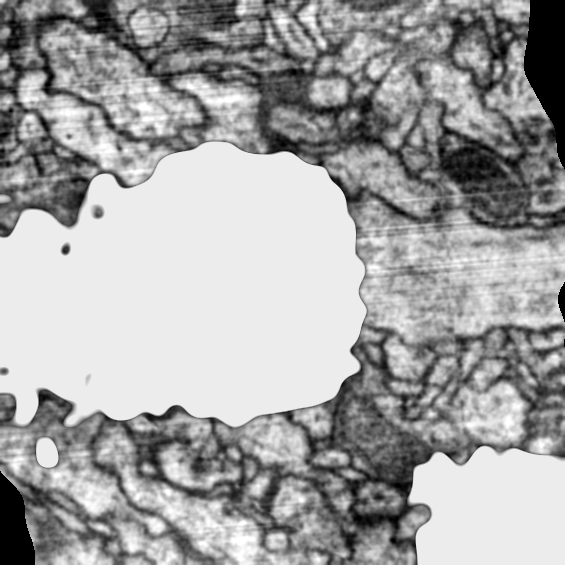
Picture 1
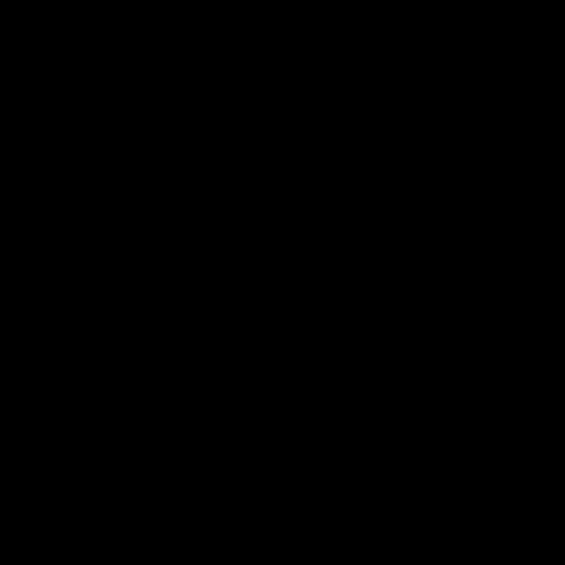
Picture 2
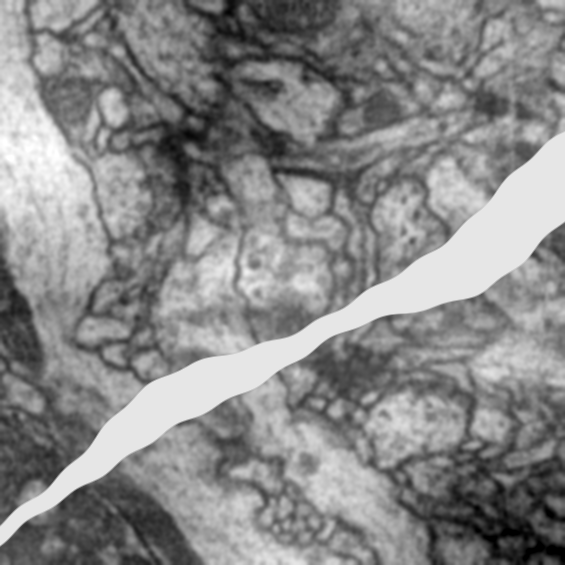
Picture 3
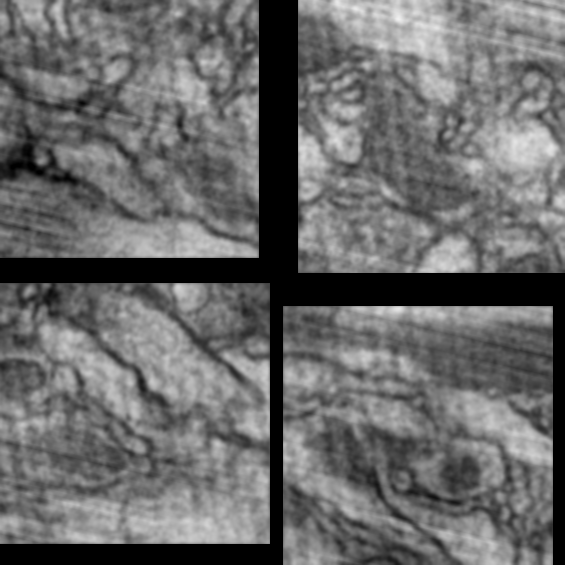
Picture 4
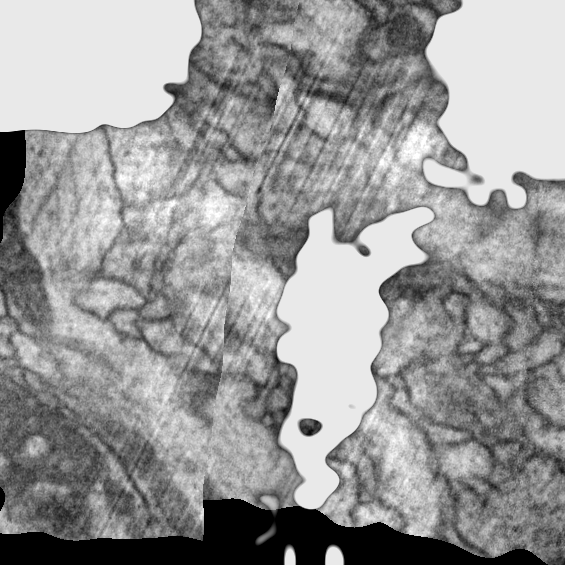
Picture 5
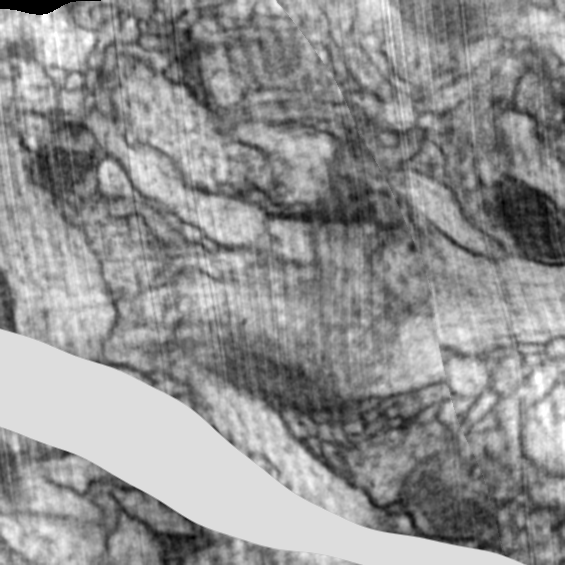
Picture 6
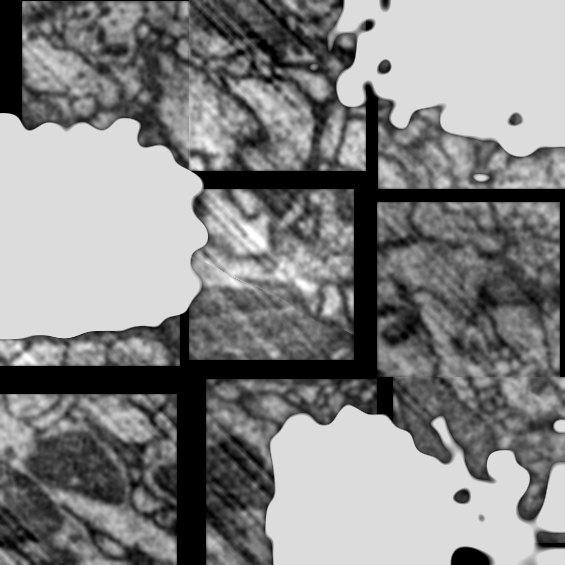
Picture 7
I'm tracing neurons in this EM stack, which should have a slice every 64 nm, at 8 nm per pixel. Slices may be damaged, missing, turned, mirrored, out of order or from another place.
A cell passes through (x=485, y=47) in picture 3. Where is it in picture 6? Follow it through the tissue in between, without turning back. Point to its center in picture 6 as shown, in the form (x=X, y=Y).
(x=472, y=57)

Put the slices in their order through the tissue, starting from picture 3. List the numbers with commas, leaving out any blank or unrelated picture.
3, 5, 6, 1, 4, 7

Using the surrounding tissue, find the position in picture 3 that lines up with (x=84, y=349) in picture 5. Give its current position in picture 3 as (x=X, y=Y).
(x=74, y=384)

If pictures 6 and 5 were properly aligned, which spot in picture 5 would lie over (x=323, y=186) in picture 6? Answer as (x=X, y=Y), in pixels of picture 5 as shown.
(x=353, y=69)

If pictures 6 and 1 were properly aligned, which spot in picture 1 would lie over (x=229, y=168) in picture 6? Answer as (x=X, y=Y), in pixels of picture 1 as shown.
(x=151, y=111)

